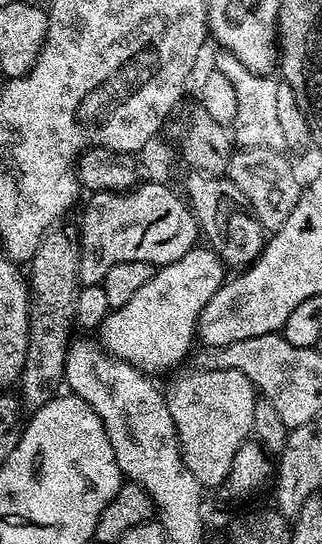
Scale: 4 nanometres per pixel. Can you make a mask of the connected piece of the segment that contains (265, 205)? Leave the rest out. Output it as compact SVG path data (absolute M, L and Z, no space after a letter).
M253 147L234 151L229 160L227 178L238 186L250 212L266 230L275 230L283 226L283 222L287 222L288 216L291 215L291 210L295 210L295 202L299 202L301 197L303 180L297 177L297 172L288 158L290 159L284 151Z

